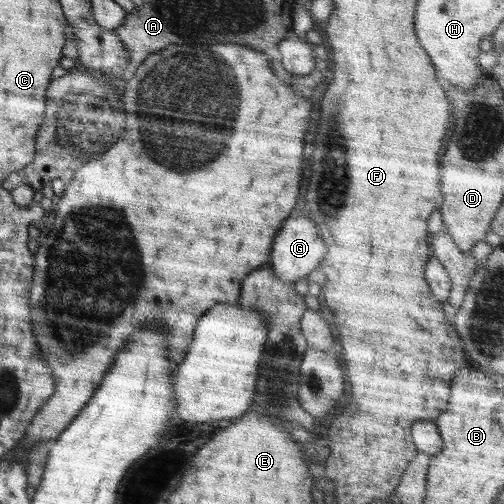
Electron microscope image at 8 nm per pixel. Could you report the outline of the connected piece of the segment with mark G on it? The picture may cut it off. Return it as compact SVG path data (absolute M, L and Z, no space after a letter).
M306 216L288 218L272 244L272 254L270 254L268 262L274 275L282 282L296 283L320 266L322 259L326 256L326 251L327 244L321 236L318 236L318 228L310 218L306 218Z

